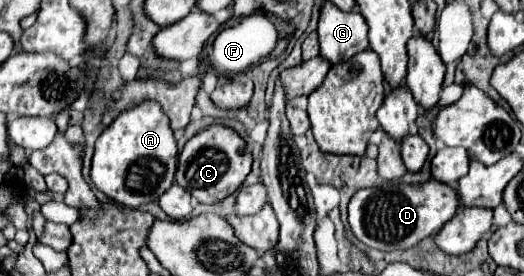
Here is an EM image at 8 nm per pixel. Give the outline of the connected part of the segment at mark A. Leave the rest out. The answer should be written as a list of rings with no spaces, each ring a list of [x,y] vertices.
[[[143,102],[135,110],[127,110],[115,118],[111,126],[95,142],[95,154],[91,164],[91,180],[97,190],[101,190],[111,200],[139,208],[147,202],[157,202],[159,196],[171,186],[175,176],[177,144],[173,130],[169,128],[167,116],[153,106],[153,102]]]

